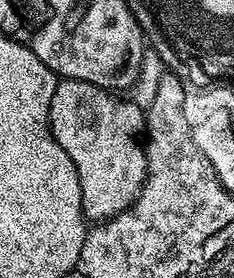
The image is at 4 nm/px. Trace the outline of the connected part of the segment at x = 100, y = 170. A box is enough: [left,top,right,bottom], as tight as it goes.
[48,78,148,224]

